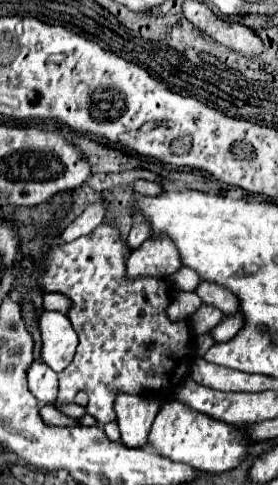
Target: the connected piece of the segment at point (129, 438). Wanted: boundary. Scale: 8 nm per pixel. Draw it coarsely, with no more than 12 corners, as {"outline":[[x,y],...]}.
{"outline":[[157,397],[115,399],[121,443],[147,445],[161,407]]}

